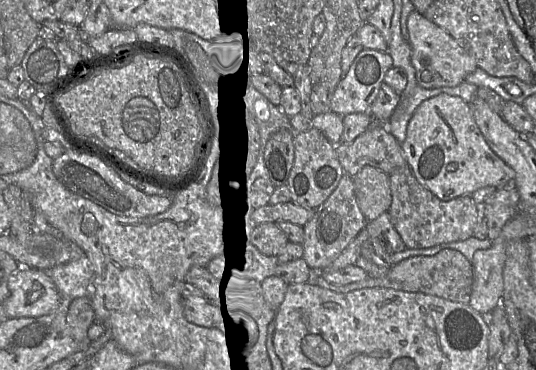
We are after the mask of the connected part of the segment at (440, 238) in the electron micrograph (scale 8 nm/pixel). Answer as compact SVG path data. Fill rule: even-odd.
M409 166L395 170L389 175L389 180L392 202L388 214L406 248L430 248L473 236L474 228L482 217L482 206L476 204L471 195L443 201L418 182Z

